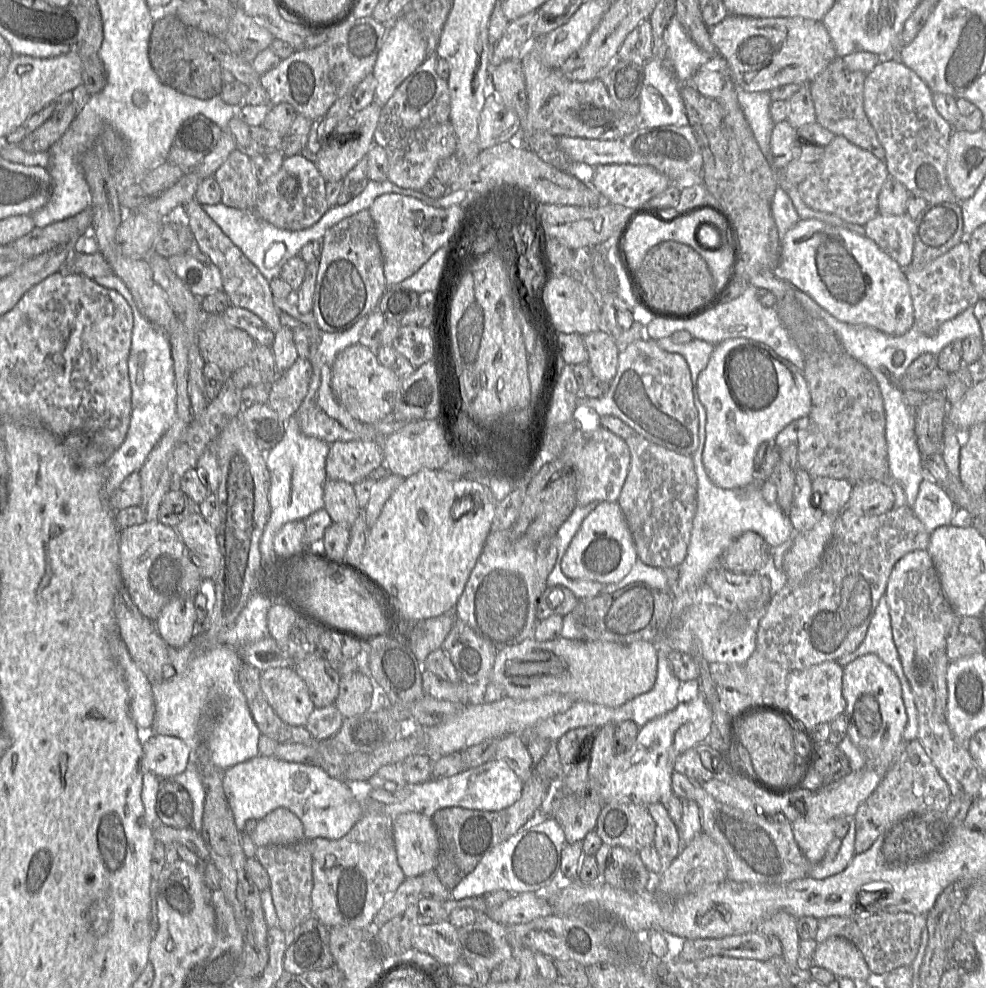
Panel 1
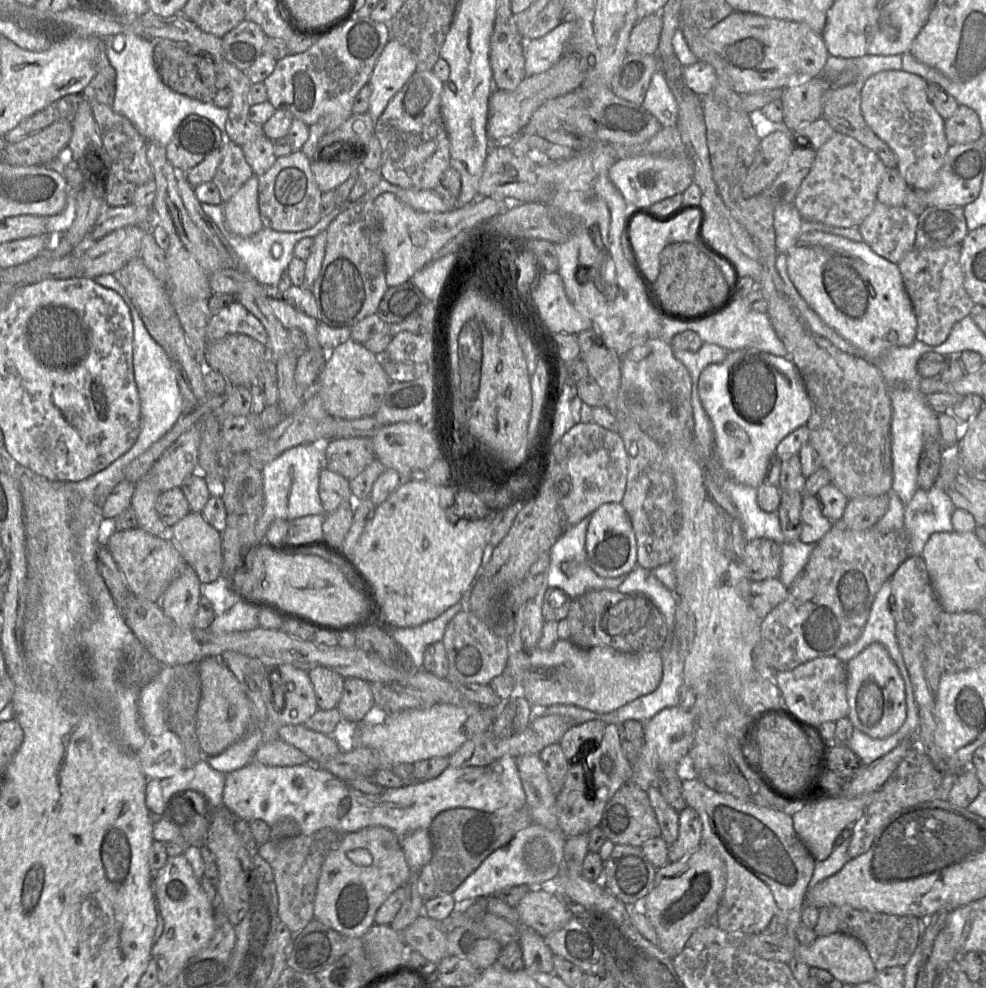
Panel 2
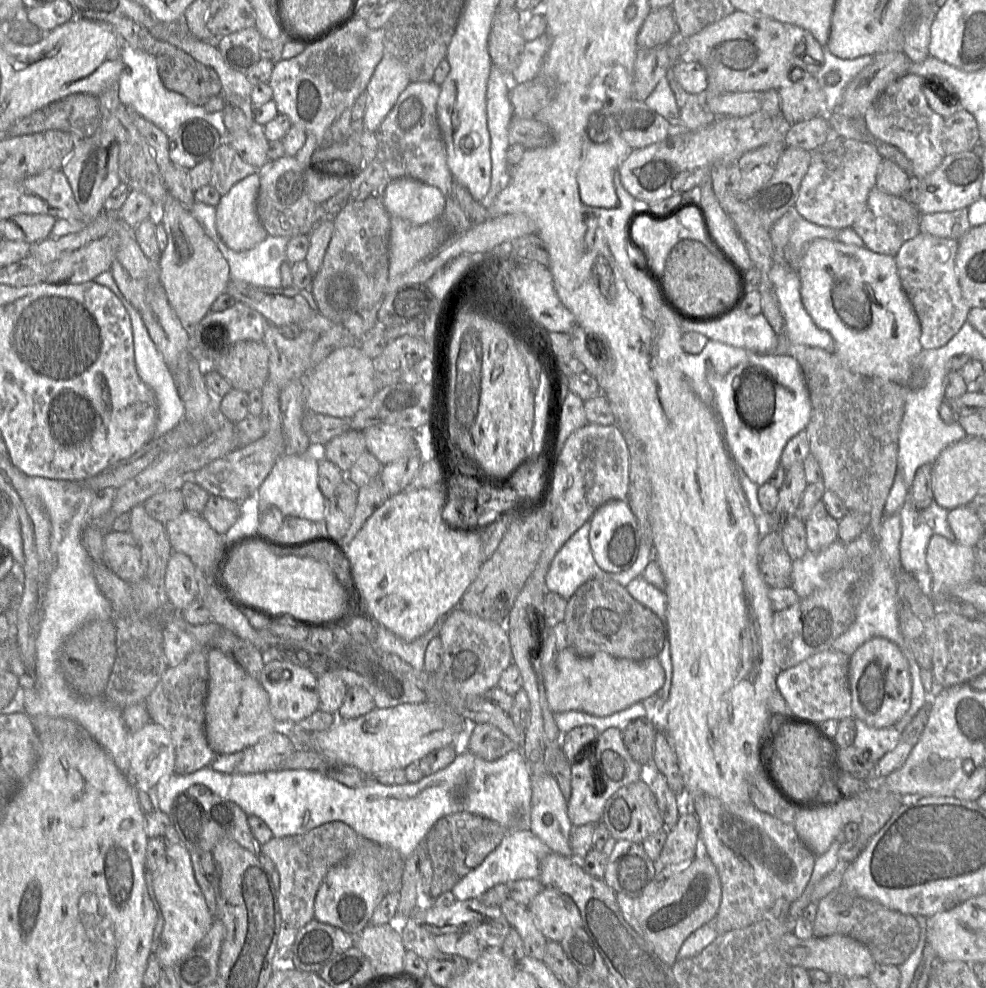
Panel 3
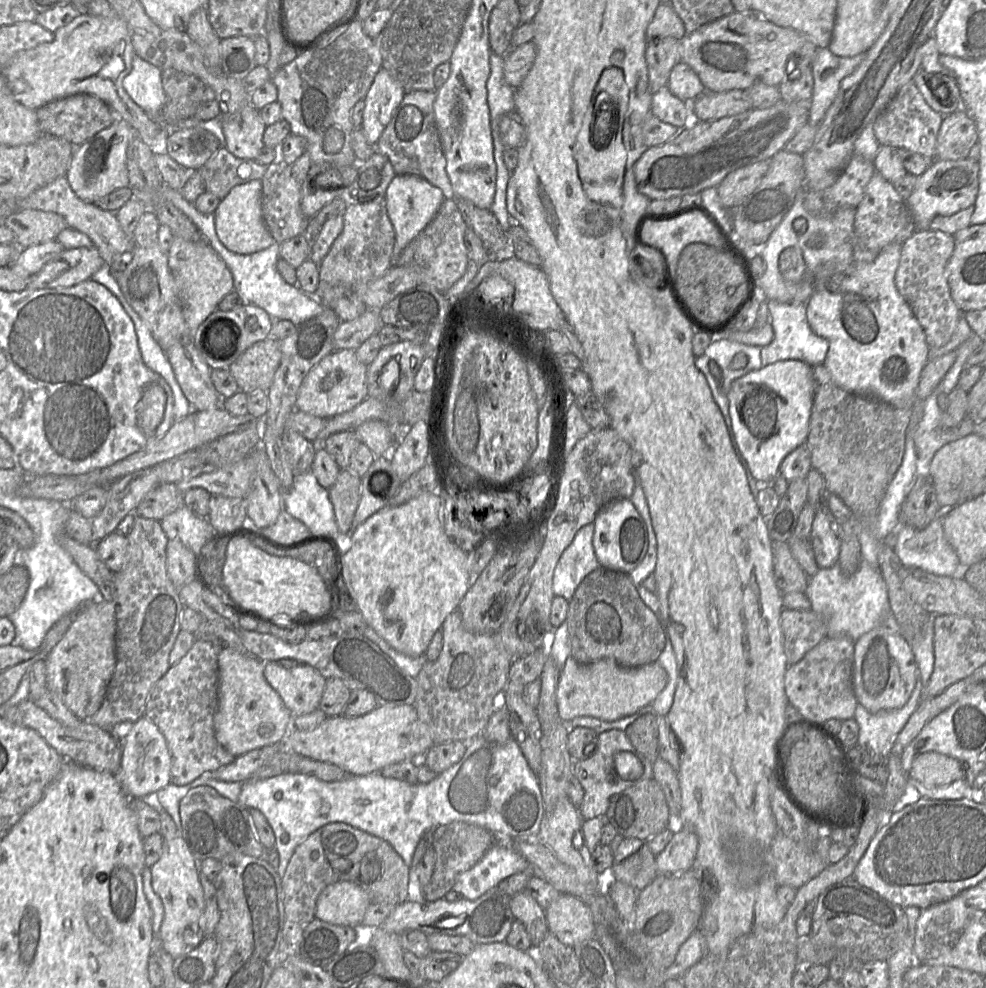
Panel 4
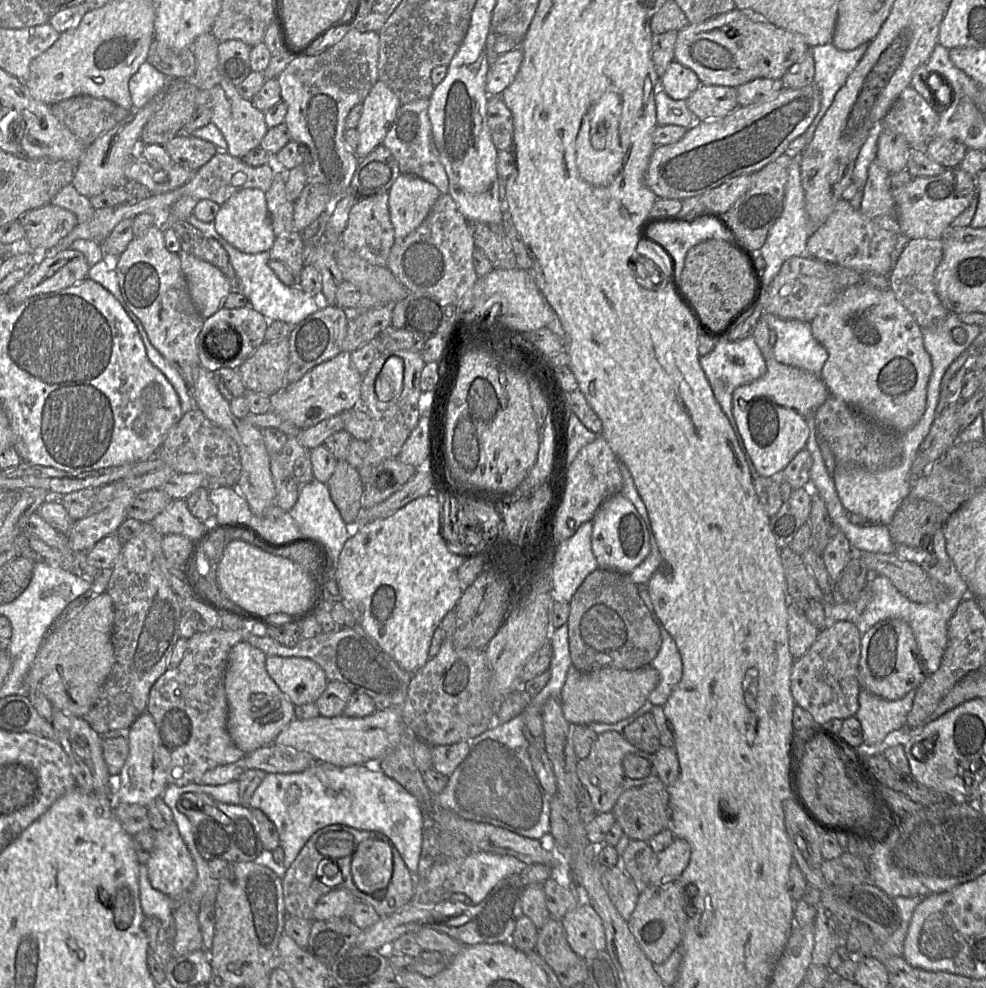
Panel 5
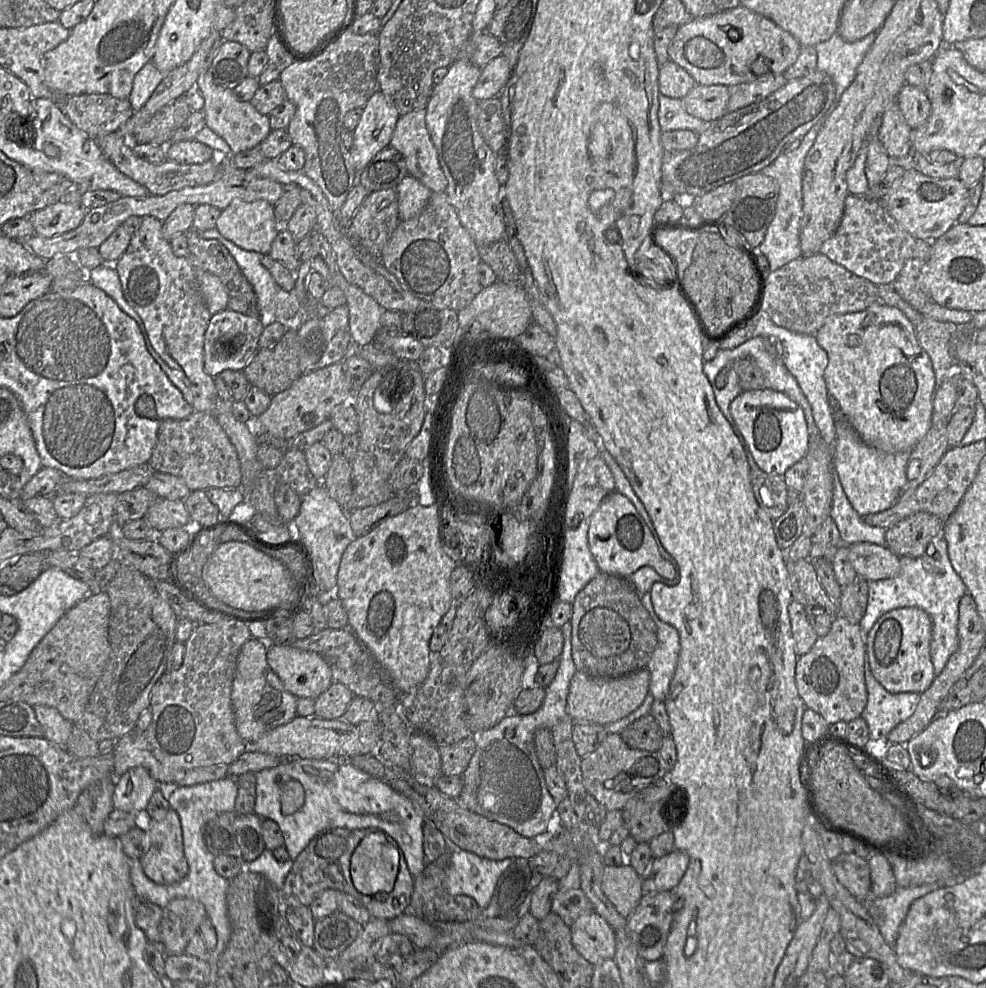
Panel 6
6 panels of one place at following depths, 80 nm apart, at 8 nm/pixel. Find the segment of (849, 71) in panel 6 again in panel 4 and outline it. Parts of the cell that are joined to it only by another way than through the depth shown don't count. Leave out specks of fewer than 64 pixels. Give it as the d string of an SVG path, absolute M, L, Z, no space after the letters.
M818 47L812 63L814 86L808 119L810 125L819 125L837 96L842 80L851 75L865 57L866 53L853 57L839 57L829 48Z

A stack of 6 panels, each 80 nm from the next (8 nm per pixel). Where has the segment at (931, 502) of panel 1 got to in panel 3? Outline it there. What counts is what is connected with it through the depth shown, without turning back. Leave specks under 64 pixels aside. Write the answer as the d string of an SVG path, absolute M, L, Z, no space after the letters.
M935 500L922 510L916 509L910 501L905 502L899 512L902 529L900 560L905 571L929 572L926 549L933 535L940 535L950 541L955 541L947 520L948 512Z

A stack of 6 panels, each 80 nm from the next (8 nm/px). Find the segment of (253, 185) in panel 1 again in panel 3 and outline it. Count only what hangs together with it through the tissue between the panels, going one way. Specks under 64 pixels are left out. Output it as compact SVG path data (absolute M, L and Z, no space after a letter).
M227 141L214 151L211 160L210 184L221 197L227 195L236 183L258 173L258 169L245 162Z

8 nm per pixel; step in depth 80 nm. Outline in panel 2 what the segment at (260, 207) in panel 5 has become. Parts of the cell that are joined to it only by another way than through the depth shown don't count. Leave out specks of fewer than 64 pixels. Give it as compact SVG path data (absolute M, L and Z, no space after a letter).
M253 174L229 201L223 203L226 225L236 235L249 237L264 227L258 207L258 183L259 177Z

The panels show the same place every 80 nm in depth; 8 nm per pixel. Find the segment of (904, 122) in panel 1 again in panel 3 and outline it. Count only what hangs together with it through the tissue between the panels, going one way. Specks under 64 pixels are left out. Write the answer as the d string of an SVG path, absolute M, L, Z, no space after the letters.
M906 74L893 81L871 104L864 115L869 133L877 140L900 149L912 165L911 176L923 180L946 156L942 147L945 119L929 106L922 91L922 77Z

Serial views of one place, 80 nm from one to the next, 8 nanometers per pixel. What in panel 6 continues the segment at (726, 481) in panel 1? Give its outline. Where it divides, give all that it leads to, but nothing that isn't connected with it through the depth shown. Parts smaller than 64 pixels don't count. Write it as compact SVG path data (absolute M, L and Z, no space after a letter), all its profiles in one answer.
M770 388L743 391L730 404L730 413L759 468L783 476L809 448L809 432L802 408L786 394Z

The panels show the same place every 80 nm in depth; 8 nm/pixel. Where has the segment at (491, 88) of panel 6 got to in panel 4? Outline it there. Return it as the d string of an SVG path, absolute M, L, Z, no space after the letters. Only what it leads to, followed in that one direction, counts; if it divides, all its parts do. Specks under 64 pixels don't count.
M530 41L512 50L504 57L504 79L517 89L533 66L537 54L535 44Z

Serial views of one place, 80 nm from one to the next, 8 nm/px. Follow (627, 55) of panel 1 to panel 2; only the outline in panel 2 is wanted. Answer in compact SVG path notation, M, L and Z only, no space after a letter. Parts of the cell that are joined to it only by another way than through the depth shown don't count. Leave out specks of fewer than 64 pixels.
M655 13L638 20L631 31L627 53L657 54L662 28L661 13Z

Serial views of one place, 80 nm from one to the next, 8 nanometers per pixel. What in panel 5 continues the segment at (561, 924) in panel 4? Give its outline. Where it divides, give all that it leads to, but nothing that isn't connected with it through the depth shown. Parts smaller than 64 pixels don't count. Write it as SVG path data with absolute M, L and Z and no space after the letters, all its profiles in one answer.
M582 902L568 912L561 923L570 947L580 957L585 957L591 950L606 949L602 920L588 902Z

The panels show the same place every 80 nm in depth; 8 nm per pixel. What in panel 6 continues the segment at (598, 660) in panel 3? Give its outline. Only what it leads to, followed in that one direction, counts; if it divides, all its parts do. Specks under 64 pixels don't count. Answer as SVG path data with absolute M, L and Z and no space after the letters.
M646 668L629 677L592 678L576 671L571 678L566 712L574 722L591 722L607 725L616 722L636 710L649 692L650 673Z

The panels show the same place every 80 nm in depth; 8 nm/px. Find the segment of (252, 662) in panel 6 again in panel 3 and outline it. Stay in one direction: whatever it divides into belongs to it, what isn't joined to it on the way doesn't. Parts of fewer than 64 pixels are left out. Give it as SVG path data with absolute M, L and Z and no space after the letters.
M208 648L208 692L205 701L205 735L217 755L245 751L274 731L292 724L278 724L270 711L269 699L260 681L251 677L217 648Z

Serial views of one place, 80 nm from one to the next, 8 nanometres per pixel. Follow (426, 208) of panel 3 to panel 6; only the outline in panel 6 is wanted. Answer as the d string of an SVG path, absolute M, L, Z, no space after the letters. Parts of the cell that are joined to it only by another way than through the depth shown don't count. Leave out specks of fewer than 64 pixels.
M407 175L396 186L400 221L407 221L418 216L426 206L432 191L416 178Z

